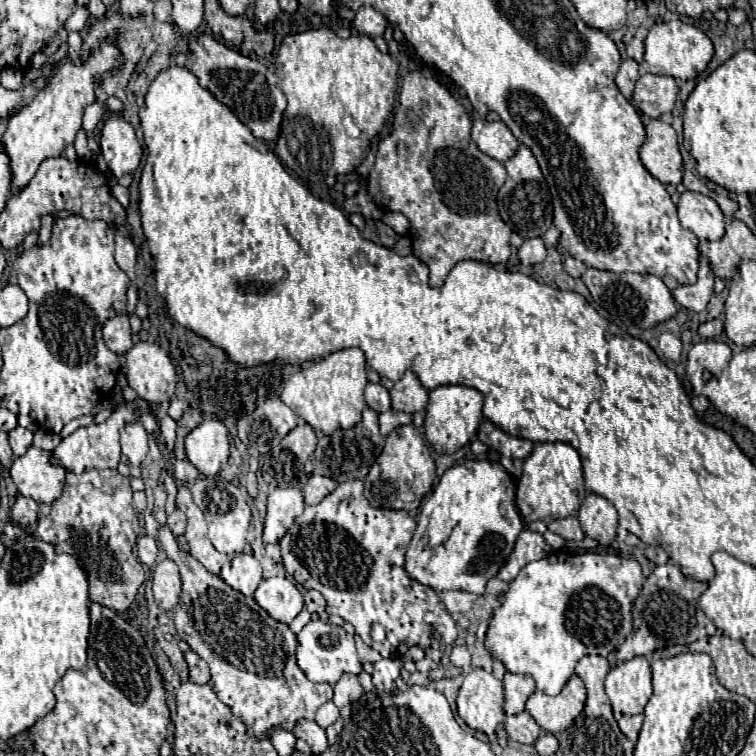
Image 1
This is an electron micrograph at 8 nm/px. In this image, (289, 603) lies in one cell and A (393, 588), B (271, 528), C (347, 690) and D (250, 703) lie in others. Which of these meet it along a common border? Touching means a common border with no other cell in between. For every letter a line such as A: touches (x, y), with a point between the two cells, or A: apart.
A: touches (293, 580)
B: apart
C: apart
D: touches (270, 614)

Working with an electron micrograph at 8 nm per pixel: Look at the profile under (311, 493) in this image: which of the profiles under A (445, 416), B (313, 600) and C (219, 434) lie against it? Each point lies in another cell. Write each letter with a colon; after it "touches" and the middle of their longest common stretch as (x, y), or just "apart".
A: apart
B: apart
C: apart

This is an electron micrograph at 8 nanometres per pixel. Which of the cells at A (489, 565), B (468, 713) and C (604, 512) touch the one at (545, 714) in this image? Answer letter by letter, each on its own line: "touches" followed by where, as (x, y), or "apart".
A: apart
B: apart
C: apart

